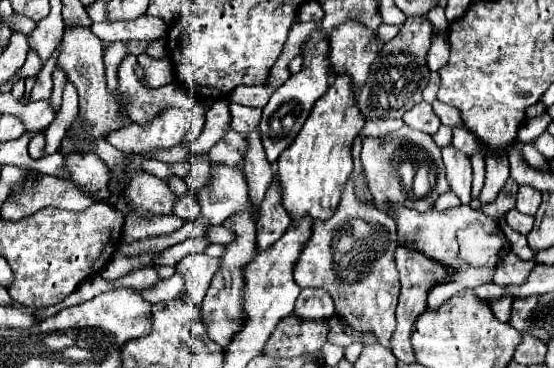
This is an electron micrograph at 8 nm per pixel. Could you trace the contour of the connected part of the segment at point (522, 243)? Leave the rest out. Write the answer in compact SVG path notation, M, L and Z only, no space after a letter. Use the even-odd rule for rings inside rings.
M501 217L499 222L499 225L501 229L503 229L505 236L509 237L509 243L513 245L513 253L515 253L515 255L519 255L519 257L521 257L521 259L525 259L525 261L529 261L529 259L533 259L533 257L537 255L537 251L533 251L533 249L529 247L529 243L527 243L525 235L514 232L507 225L505 218Z

